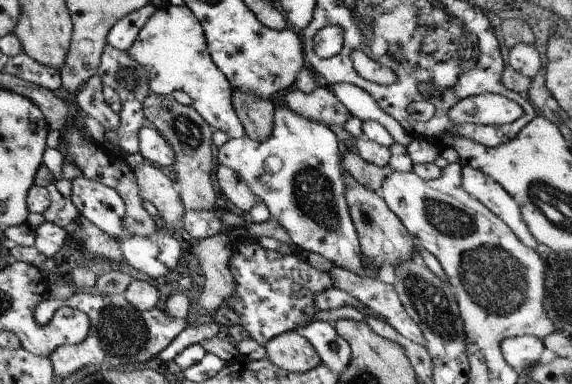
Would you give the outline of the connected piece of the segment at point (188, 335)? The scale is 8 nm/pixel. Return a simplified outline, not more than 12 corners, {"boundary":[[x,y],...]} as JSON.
{"boundary":[[215,321],[187,326],[156,358],[171,361],[191,344],[217,335]]}

